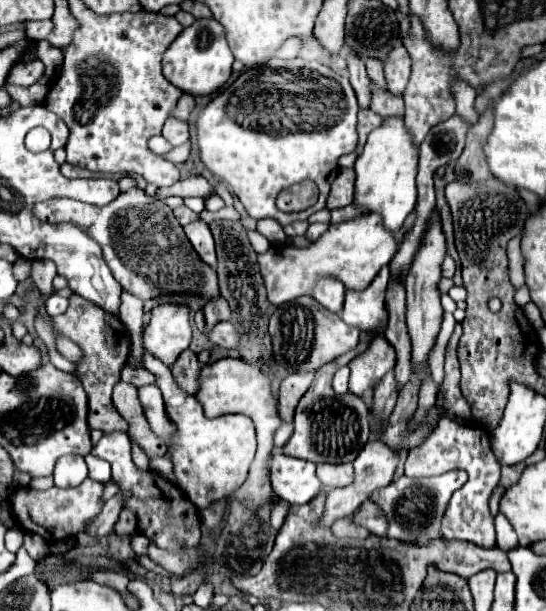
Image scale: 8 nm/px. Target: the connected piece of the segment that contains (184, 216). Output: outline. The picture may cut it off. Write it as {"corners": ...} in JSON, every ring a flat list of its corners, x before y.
{"corners":[[185,205,180,206,180,208,176,208,173,213,174,216,180,220,180,224,182,224,182,226,184,226,184,224,188,224,188,222,198,220,198,214,196,214,196,212,192,212,190,208,186,208]]}

